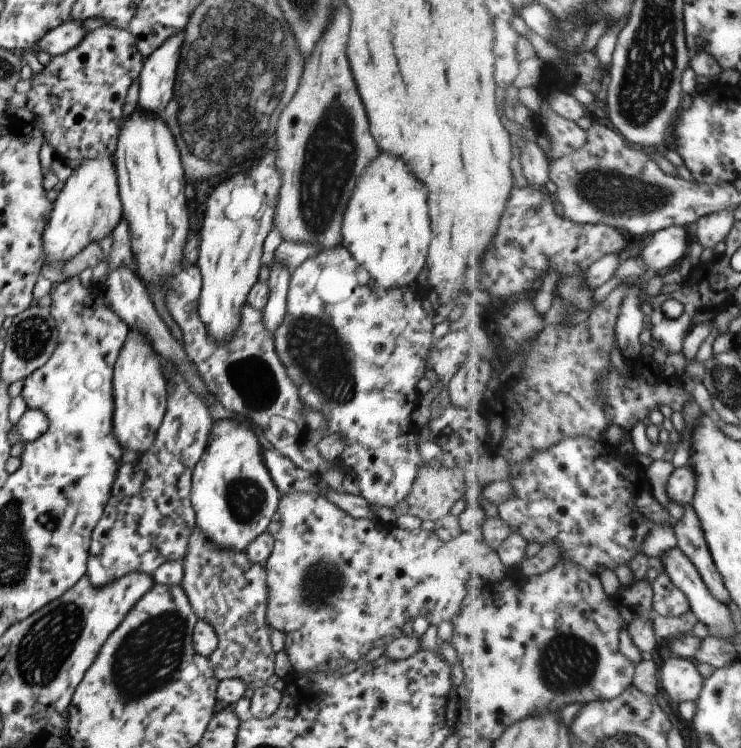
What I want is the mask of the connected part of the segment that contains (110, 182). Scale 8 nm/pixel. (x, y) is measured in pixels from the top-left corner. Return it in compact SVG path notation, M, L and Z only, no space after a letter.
M114 156L86 159L67 179L58 194L43 232L45 264L60 266L84 250L90 243L99 243L116 228L123 216L123 206Z

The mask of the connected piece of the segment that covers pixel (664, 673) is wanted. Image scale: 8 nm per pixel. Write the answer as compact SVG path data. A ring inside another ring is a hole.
M677 657L660 662L660 666L662 690L674 701L682 704L699 700L707 680L698 670L697 662Z

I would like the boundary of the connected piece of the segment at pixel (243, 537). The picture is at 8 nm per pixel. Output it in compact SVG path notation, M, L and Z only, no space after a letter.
M244 416L241 417L245 421L230 419L214 422L210 430L212 438L208 440L208 446L202 458L196 463L191 478L191 503L195 510L196 526L209 541L221 549L237 551L246 550L252 540L267 530L282 497L264 462L258 436L250 424L252 422Z

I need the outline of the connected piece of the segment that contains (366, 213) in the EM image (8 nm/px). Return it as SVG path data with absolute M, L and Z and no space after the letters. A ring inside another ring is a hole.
M380 152L366 166L362 178L358 178L358 186L354 186L342 220L341 245L351 251L377 285L399 289L416 280L420 268L426 264L430 238L426 186L414 178L400 158Z

